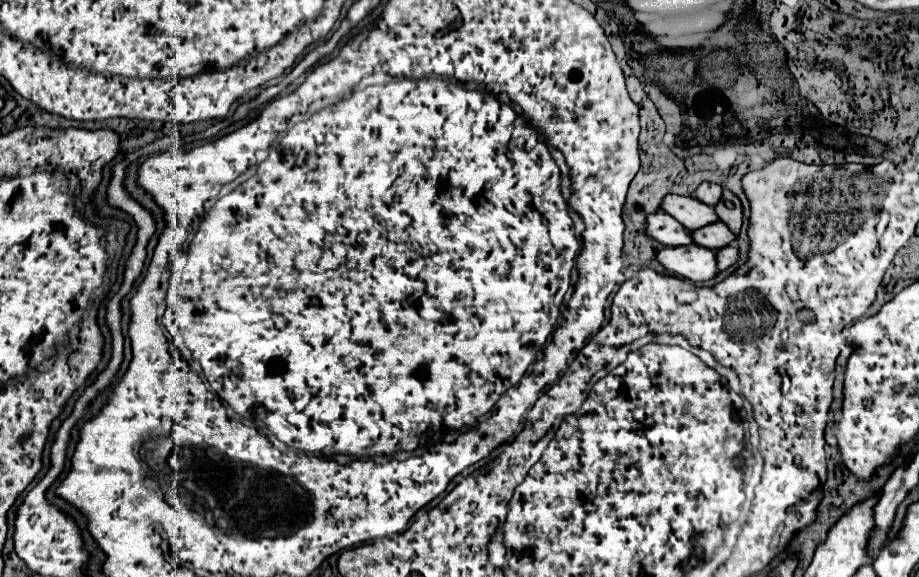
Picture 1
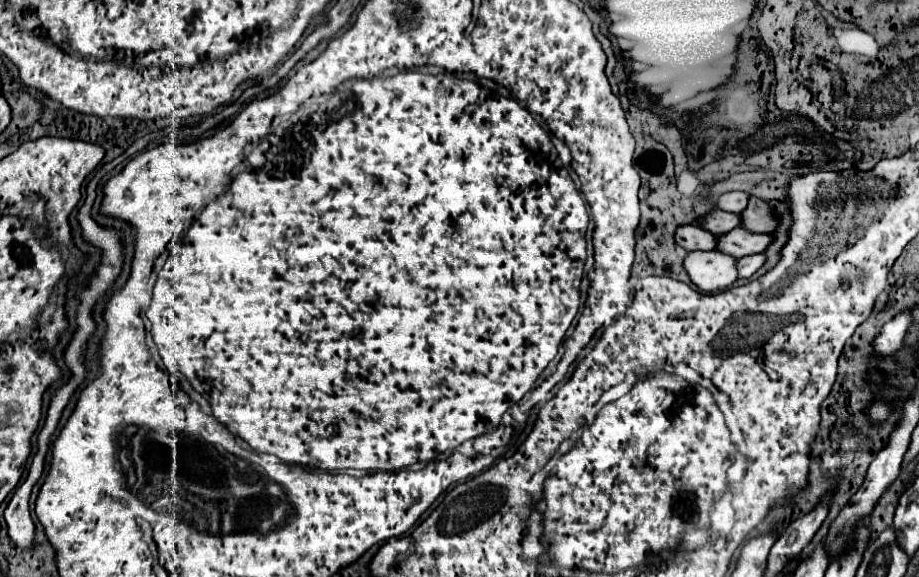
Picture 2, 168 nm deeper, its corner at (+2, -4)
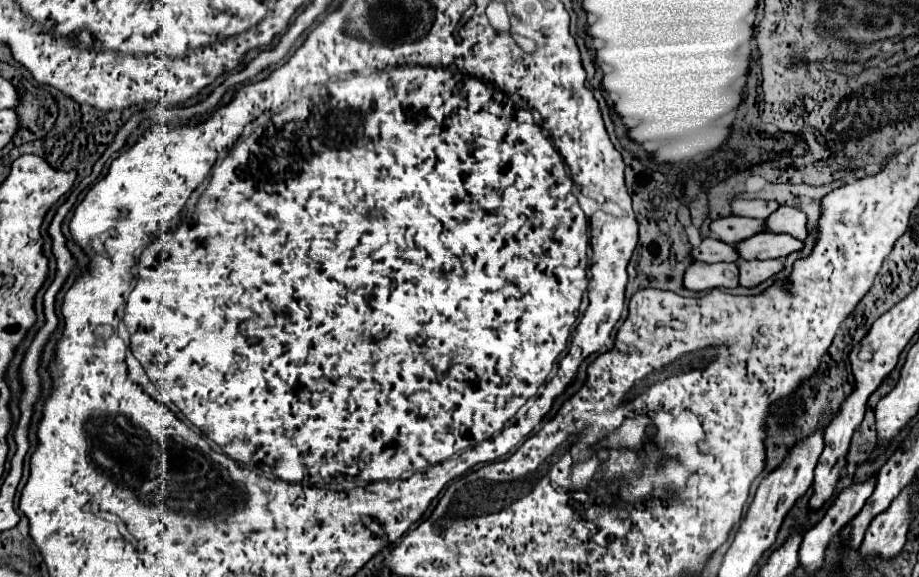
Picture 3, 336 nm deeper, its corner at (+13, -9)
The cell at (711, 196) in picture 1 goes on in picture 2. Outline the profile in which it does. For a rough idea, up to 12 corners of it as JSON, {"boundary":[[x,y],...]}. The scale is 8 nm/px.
{"boundary":[[726,192],[716,200],[720,210],[740,214],[746,192]]}

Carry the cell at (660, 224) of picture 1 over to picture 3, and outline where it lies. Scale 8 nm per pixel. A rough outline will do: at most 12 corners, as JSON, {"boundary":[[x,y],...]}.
{"boundary":[[703,239],[691,251],[695,261],[739,261],[733,245]]}

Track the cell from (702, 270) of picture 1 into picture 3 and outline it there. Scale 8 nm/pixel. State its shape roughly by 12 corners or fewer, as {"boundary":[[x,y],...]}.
{"boundary":[[695,261],[685,271],[685,287],[735,289],[735,263]]}

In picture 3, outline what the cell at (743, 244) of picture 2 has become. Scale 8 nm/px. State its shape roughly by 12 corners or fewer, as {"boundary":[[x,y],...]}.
{"boundary":[[759,233],[737,243],[741,259],[777,259],[803,249],[787,233]]}

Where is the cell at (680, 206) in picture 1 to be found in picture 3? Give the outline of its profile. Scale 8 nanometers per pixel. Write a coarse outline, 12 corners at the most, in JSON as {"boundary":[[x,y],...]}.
{"boundary":[[737,217],[711,223],[713,237],[737,245],[767,231],[765,221]]}

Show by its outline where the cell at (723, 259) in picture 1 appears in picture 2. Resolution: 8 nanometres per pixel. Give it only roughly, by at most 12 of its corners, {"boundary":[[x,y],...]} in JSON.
{"boundary":[[764,254],[738,260],[738,276],[750,278],[762,264]]}

